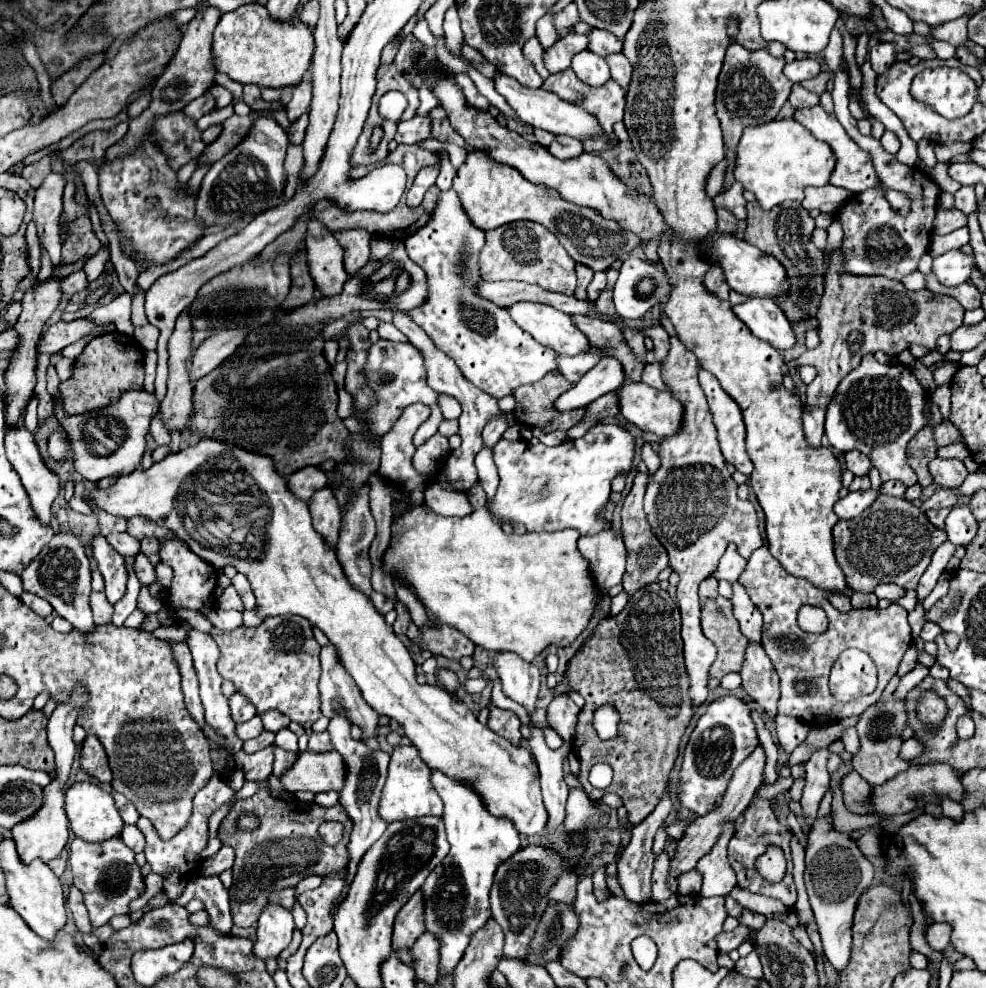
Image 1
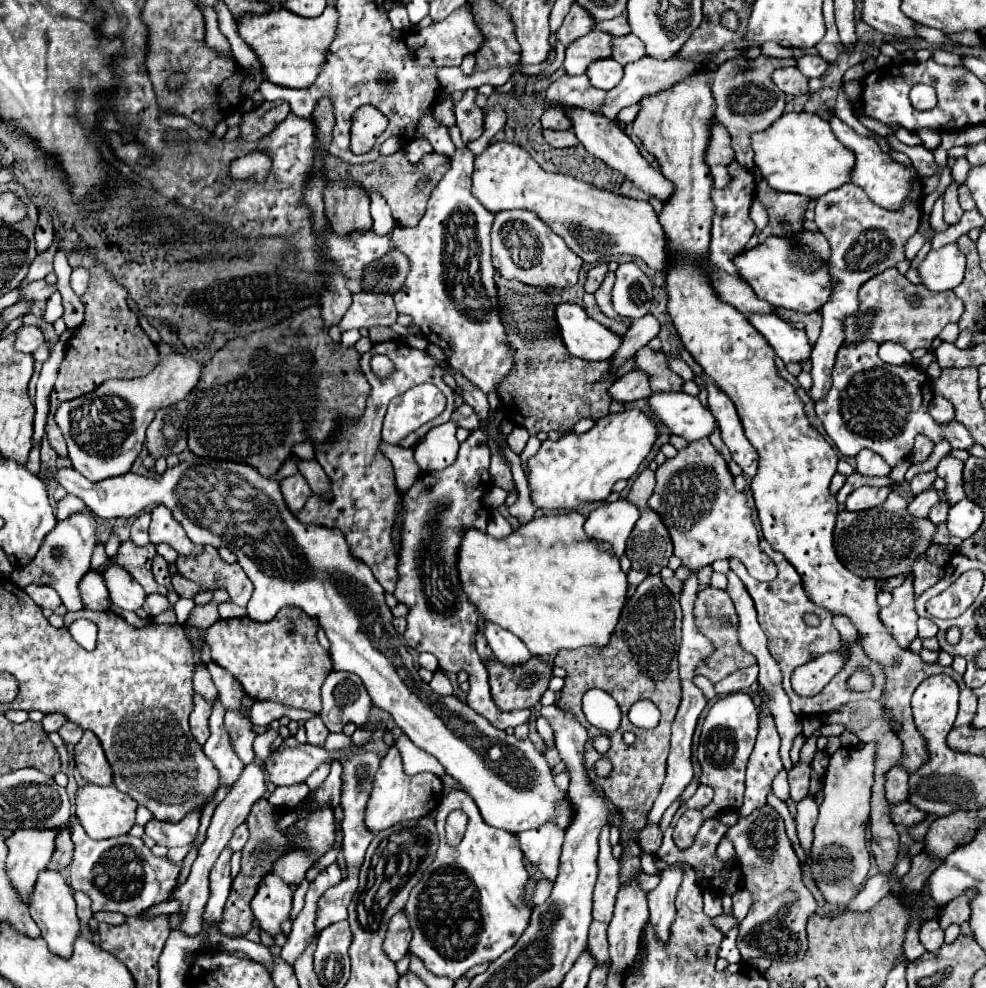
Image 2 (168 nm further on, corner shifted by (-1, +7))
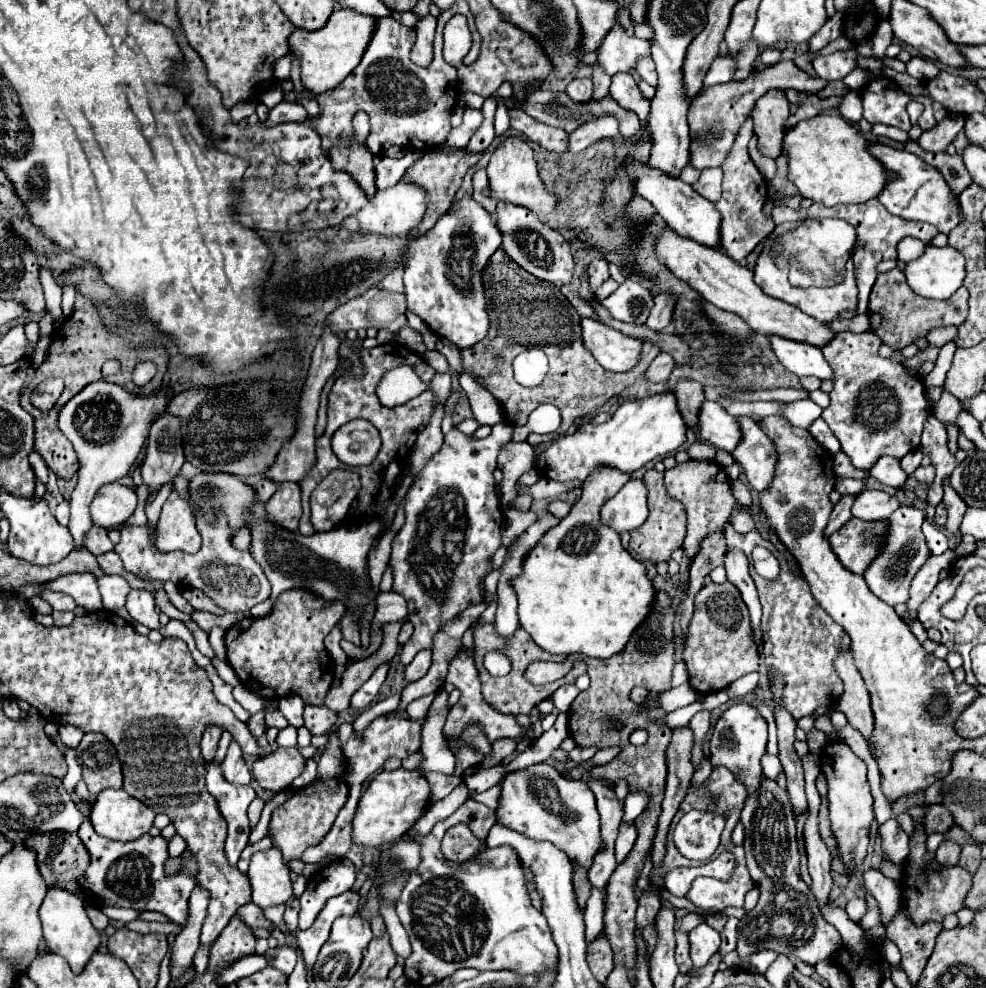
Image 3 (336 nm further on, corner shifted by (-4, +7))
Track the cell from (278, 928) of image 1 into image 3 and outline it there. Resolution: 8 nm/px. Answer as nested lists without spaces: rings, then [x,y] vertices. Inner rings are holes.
[[[270,848],[256,852],[248,868],[252,902],[262,910],[286,904],[292,898],[292,882],[288,874],[290,870],[288,866],[284,866],[280,850]]]

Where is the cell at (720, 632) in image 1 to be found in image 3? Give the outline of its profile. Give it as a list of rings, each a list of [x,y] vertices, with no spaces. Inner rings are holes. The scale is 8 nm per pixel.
[[[706,582],[694,600],[694,616],[688,626],[684,662],[688,666],[690,684],[694,690],[708,694],[726,688],[740,676],[756,672],[760,668],[760,656],[752,642],[748,626],[748,610],[740,598],[740,592],[730,582],[714,584]]]

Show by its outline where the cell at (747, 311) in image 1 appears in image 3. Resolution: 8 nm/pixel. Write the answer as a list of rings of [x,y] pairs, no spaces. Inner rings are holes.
[[[768,336],[772,350],[780,364],[790,370],[796,376],[816,376],[820,380],[832,378],[832,370],[828,362],[822,356],[822,350],[818,346],[806,344],[806,342],[794,342],[782,336]]]

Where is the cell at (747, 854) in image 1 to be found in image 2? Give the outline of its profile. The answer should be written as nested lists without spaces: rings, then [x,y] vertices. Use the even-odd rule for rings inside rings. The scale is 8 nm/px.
[[[759,710],[759,736],[747,764],[747,790],[745,802],[739,810],[741,816],[749,816],[753,810],[767,802],[771,780],[779,770],[783,770],[779,758],[779,734],[775,730],[773,718]]]

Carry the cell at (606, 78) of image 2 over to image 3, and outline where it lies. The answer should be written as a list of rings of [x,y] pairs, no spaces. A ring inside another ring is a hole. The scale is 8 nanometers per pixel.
[[[626,72],[614,74],[612,76],[612,84],[610,84],[610,96],[624,108],[624,110],[632,110],[638,114],[640,120],[646,120],[648,116],[648,106],[650,102],[646,98],[642,98],[634,78]]]

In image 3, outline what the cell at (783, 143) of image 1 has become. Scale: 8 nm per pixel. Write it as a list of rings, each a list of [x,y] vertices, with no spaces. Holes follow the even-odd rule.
[[[818,114],[802,120],[784,132],[782,156],[788,158],[788,180],[798,188],[804,198],[822,202],[824,206],[836,204],[862,204],[876,198],[890,174],[866,150],[868,142],[860,130],[836,114]]]

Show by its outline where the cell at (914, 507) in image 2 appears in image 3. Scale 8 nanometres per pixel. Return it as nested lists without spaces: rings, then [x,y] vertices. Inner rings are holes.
[[[900,506],[894,514],[890,514],[888,546],[884,546],[884,554],[880,554],[880,558],[876,558],[876,562],[872,566],[868,566],[868,570],[864,572],[864,580],[868,582],[870,590],[890,606],[908,600],[908,586],[912,582],[912,576],[930,556],[930,550],[926,546],[924,534],[922,534],[924,516],[926,516],[926,512],[916,506]]]

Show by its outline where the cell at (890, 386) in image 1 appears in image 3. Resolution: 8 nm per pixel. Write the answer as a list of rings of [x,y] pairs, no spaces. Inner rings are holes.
[[[838,332],[836,338],[822,348],[824,358],[828,360],[834,372],[832,376],[834,388],[830,392],[830,406],[824,408],[822,418],[826,420],[834,436],[840,440],[842,450],[846,452],[850,462],[860,470],[868,470],[868,466],[872,466],[872,462],[876,462],[876,458],[884,454],[900,460],[910,450],[916,450],[920,444],[922,428],[932,414],[932,404],[926,398],[924,382],[916,374],[906,370],[902,364],[894,360],[884,360],[878,354],[880,344],[882,340],[872,332],[860,332],[860,334]]]

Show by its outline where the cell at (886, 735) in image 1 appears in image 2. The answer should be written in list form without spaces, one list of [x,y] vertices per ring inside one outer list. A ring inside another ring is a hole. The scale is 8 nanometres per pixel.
[[[893,766],[887,772],[887,782],[885,782],[885,792],[887,792],[887,802],[889,804],[899,804],[909,798],[909,776],[901,766]]]

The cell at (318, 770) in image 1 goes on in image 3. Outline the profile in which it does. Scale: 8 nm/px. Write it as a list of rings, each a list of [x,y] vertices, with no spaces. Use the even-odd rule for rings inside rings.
[[[278,748],[258,758],[252,764],[252,774],[262,788],[276,794],[288,788],[294,782],[294,778],[302,774],[304,766],[306,758],[300,754],[298,748]]]

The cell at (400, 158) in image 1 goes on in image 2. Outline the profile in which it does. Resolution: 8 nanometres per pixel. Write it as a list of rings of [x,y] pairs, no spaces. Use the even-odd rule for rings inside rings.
[[[403,150],[395,152],[393,156],[379,156],[377,160],[373,162],[367,162],[367,164],[347,164],[343,162],[341,158],[337,156],[327,156],[323,160],[323,166],[331,166],[329,170],[329,182],[335,182],[335,180],[355,180],[359,182],[367,192],[371,190],[377,190],[385,200],[387,204],[391,206],[393,210],[393,218],[397,224],[401,226],[417,226],[419,220],[425,216],[425,210],[427,210],[427,200],[429,200],[429,194],[431,194],[431,186],[437,186],[437,182],[443,178],[445,170],[449,170],[449,158],[437,154],[437,152],[431,152],[431,154],[425,154],[415,166],[407,162]],[[421,174],[429,174],[429,182],[425,184],[425,190],[417,190],[417,178],[421,178]]]

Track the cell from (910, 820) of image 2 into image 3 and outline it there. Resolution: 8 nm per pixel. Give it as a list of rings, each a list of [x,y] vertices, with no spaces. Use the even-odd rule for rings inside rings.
[[[926,804],[924,806],[924,832],[934,834],[934,832],[946,832],[952,826],[952,816],[948,810],[944,810],[942,804]]]

